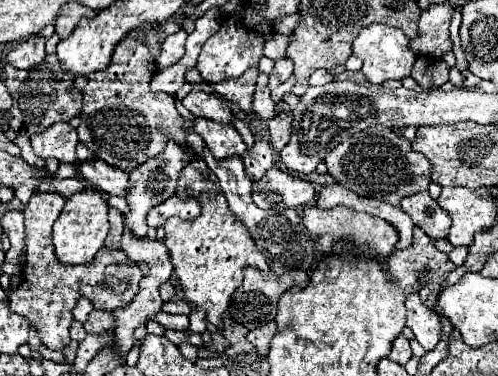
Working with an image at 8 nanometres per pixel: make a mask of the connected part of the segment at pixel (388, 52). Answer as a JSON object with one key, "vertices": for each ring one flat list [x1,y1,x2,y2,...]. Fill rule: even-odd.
{"vertices":[[370,24,368,28,362,28,352,44,352,52,364,62,360,72,370,84,382,84,386,80,402,80,410,76,412,64,416,60,414,52,408,50,408,38,398,28,386,24]]}

